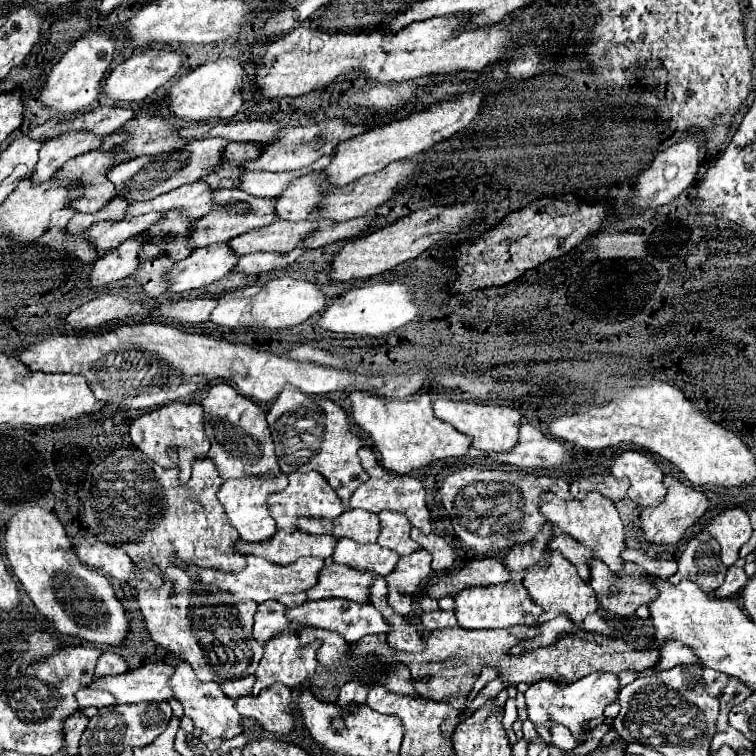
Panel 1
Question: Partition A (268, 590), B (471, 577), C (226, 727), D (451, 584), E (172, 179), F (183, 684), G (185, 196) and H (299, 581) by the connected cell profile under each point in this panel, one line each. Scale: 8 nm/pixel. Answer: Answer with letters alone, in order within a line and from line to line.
A H
B D
C F
E
G

